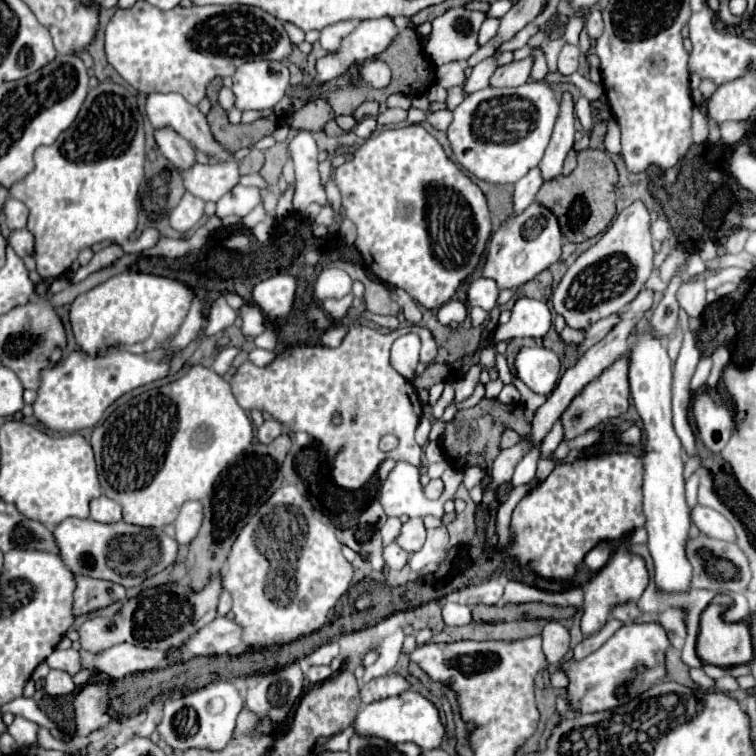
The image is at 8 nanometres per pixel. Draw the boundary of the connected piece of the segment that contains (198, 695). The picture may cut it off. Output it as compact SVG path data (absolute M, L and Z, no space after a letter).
M214 681L202 689L188 691L176 699L170 699L164 707L164 719L158 725L158 733L166 745L172 749L212 749L218 751L226 747L234 733L236 717L244 707L244 699L230 681Z

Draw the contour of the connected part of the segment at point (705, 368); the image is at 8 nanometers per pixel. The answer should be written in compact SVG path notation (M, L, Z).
M710 357L700 359L700 363L698 363L698 367L696 367L696 373L694 373L694 379L692 379L692 383L690 383L690 393L696 393L696 391L706 383L710 369L712 369L712 359L710 359Z

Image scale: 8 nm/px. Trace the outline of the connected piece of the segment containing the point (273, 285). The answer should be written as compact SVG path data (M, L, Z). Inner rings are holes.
M274 275L254 287L254 303L272 319L288 317L294 305L296 279L292 275Z

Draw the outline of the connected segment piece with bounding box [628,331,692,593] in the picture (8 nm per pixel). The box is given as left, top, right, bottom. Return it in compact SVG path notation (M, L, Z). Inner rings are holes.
M638 331L628 351L628 381L636 411L644 423L644 517L648 531L648 551L654 559L654 581L658 591L688 593L692 583L692 565L686 557L690 515L684 499L684 463L680 439L672 427L672 361L666 343L652 331Z

